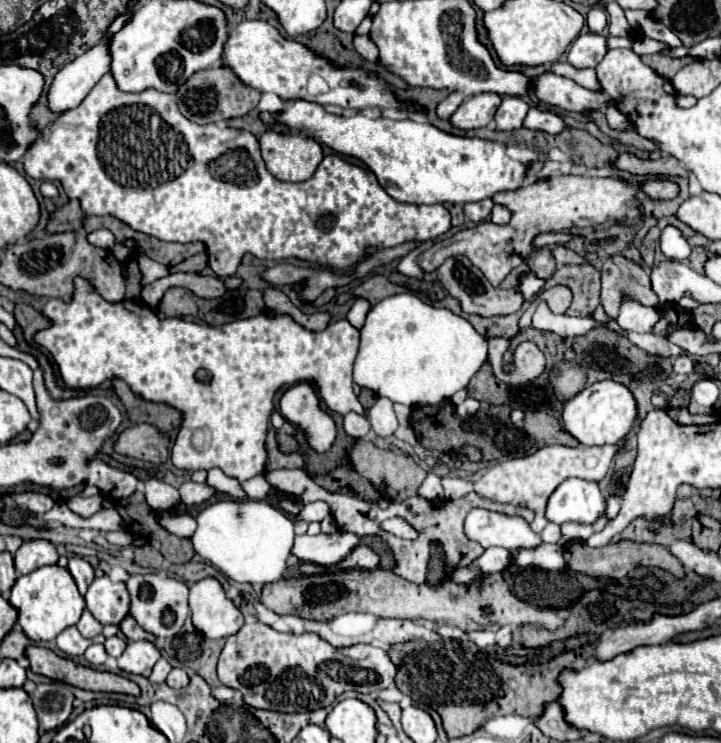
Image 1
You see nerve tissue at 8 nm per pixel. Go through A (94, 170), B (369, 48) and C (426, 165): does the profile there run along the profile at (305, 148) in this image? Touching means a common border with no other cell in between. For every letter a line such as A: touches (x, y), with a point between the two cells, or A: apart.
A: touches (275, 176)
B: apart
C: touches (304, 134)

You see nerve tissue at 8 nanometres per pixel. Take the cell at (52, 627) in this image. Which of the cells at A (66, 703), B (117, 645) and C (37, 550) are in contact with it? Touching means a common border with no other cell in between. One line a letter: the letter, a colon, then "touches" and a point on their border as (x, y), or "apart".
A: apart
B: apart
C: touches (37, 568)

